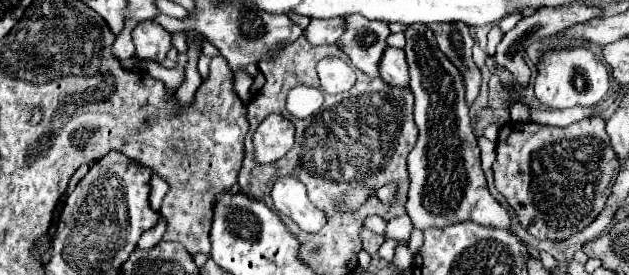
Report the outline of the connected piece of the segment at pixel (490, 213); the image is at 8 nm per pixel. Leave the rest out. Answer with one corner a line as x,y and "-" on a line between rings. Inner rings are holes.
409,24
405,30
405,56
409,64
409,88
415,94
415,124
419,128
419,140
415,148
411,150
407,158
409,168
409,200
407,200
407,214
415,228
427,230
427,228
443,228
447,224
457,222
477,222
491,228
503,228
507,232
511,230
511,216
505,206
501,206
489,192
485,174
481,170
481,158
479,158
479,146
471,132
471,120
469,120
469,108
463,104
463,80
459,76
459,70
439,52
433,30
429,30
425,24

